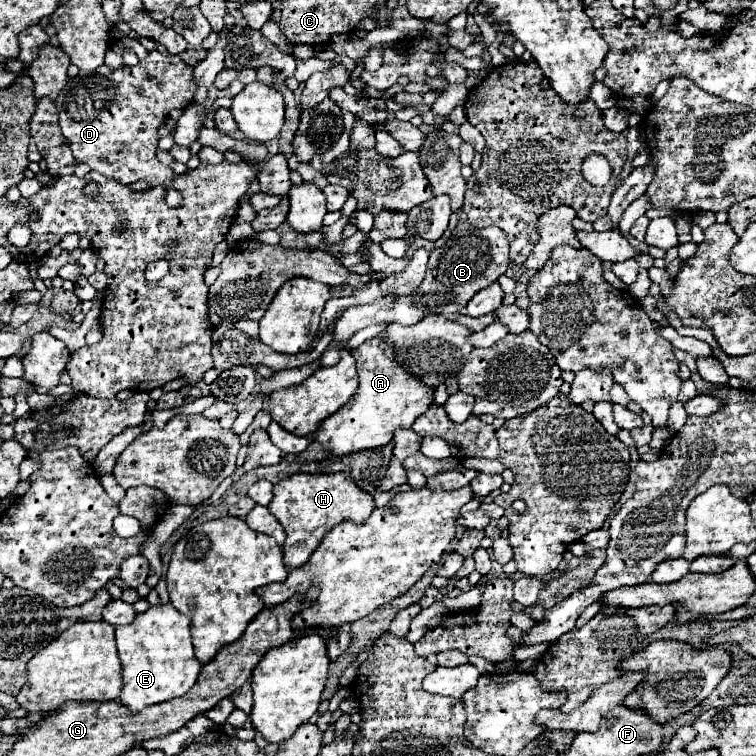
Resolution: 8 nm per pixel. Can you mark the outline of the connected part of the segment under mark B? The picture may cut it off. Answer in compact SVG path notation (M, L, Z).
M461 227L451 233L447 243L439 249L431 251L427 273L419 287L409 295L385 295L381 299L375 299L371 303L353 305L343 311L341 319L335 325L333 341L343 343L353 333L357 333L363 327L375 325L375 323L401 323L401 325L413 325L421 321L425 315L455 315L471 301L471 297L495 283L509 267L509 241L505 233L497 227Z

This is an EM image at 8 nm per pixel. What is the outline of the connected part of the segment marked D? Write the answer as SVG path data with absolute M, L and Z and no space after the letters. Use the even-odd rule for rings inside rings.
M149 51L147 57L141 59L135 67L125 67L125 65L123 65L123 67L119 67L119 69L111 69L111 67L107 67L107 65L101 65L101 67L95 69L93 73L79 71L79 75L73 77L73 79L69 79L67 85L61 89L61 93L57 95L55 107L57 107L57 113L59 113L61 131L63 131L65 139L67 139L67 143L69 143L69 147L71 147L73 157L75 157L77 163L87 163L93 171L103 173L103 175L109 175L109 177L113 177L113 179L117 179L117 181L121 181L121 183L135 183L135 181L139 181L139 179L145 179L145 181L149 181L151 185L167 185L167 187L169 187L175 173L173 173L173 169L169 169L167 165L163 165L163 163L157 159L157 155L155 155L155 147L157 147L157 141L159 141L157 129L159 129L159 125L167 119L167 115L169 115L171 109L185 109L187 105L191 105L191 103L193 103L193 93L195 93L193 67L189 67L187 63L183 63L183 59L181 59L179 55L161 55L159 51Z

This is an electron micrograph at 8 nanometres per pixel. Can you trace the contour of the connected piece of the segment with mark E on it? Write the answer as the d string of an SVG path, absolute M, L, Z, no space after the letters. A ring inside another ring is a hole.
M169 603L149 607L149 611L137 615L133 623L117 627L117 651L123 667L123 689L117 699L121 705L137 713L143 707L183 697L195 685L201 663L193 655L189 623L189 617L177 613Z

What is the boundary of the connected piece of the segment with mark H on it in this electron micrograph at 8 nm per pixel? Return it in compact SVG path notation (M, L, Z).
M295 473L273 487L273 499L269 503L269 511L283 525L287 539L281 547L283 563L291 569L297 569L307 563L309 555L317 549L325 533L329 533L341 521L365 521L375 509L373 497L353 485L349 475L331 473L331 475L309 475Z

